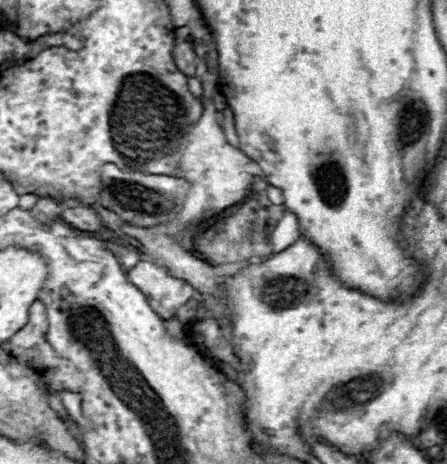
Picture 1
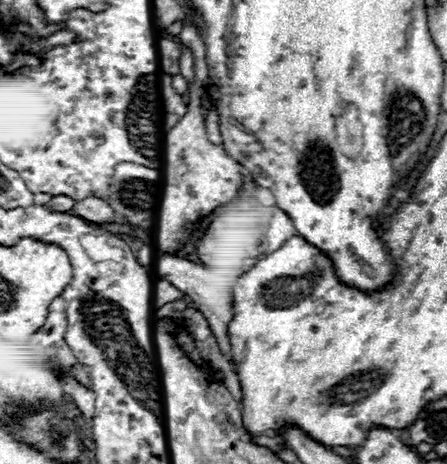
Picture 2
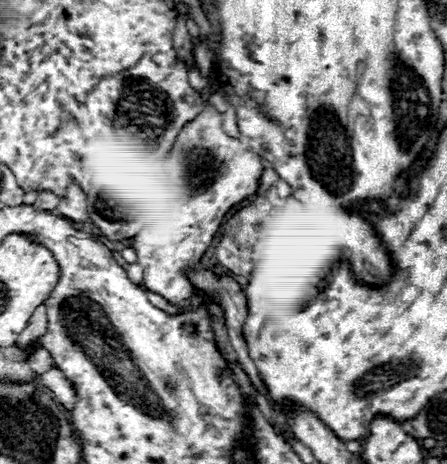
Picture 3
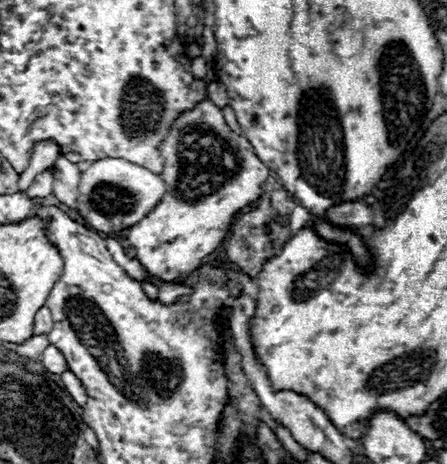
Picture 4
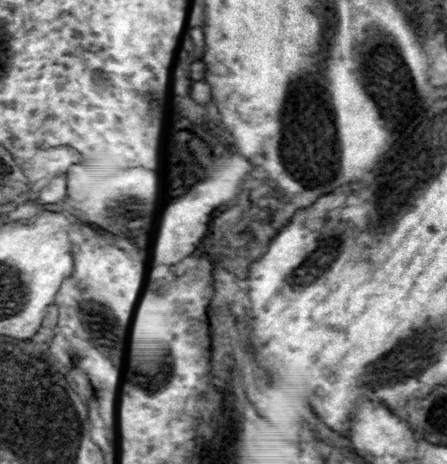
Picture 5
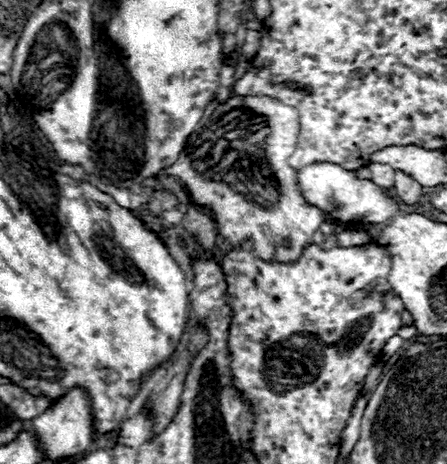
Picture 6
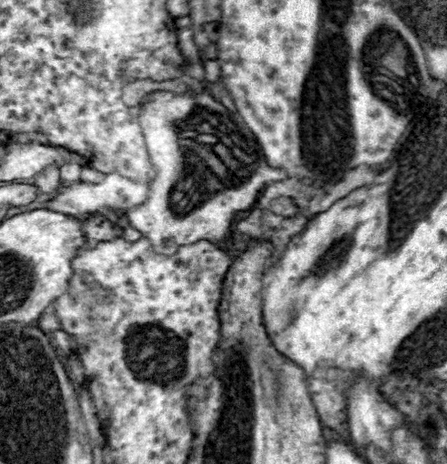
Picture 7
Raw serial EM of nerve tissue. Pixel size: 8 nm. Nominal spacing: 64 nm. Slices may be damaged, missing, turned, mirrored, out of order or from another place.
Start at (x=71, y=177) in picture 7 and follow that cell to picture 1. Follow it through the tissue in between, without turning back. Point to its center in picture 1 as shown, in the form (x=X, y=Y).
(x=82, y=218)

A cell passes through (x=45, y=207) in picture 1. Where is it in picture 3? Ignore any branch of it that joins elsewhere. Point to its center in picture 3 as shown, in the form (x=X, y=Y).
(x=47, y=200)

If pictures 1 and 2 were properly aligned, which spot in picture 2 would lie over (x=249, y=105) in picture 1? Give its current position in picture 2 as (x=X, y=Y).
(x=236, y=106)

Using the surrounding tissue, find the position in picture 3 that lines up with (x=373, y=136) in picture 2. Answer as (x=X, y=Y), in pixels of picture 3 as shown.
(x=384, y=131)

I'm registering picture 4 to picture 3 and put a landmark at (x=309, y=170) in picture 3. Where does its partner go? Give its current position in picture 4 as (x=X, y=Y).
(x=307, y=179)

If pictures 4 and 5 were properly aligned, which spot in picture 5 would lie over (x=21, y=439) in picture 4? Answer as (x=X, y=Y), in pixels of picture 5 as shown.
(x=20, y=440)

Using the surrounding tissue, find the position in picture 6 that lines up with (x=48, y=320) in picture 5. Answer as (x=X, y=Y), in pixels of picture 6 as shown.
(x=410, y=322)

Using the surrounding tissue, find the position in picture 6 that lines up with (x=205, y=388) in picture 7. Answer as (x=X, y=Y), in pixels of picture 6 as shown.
(x=242, y=393)

